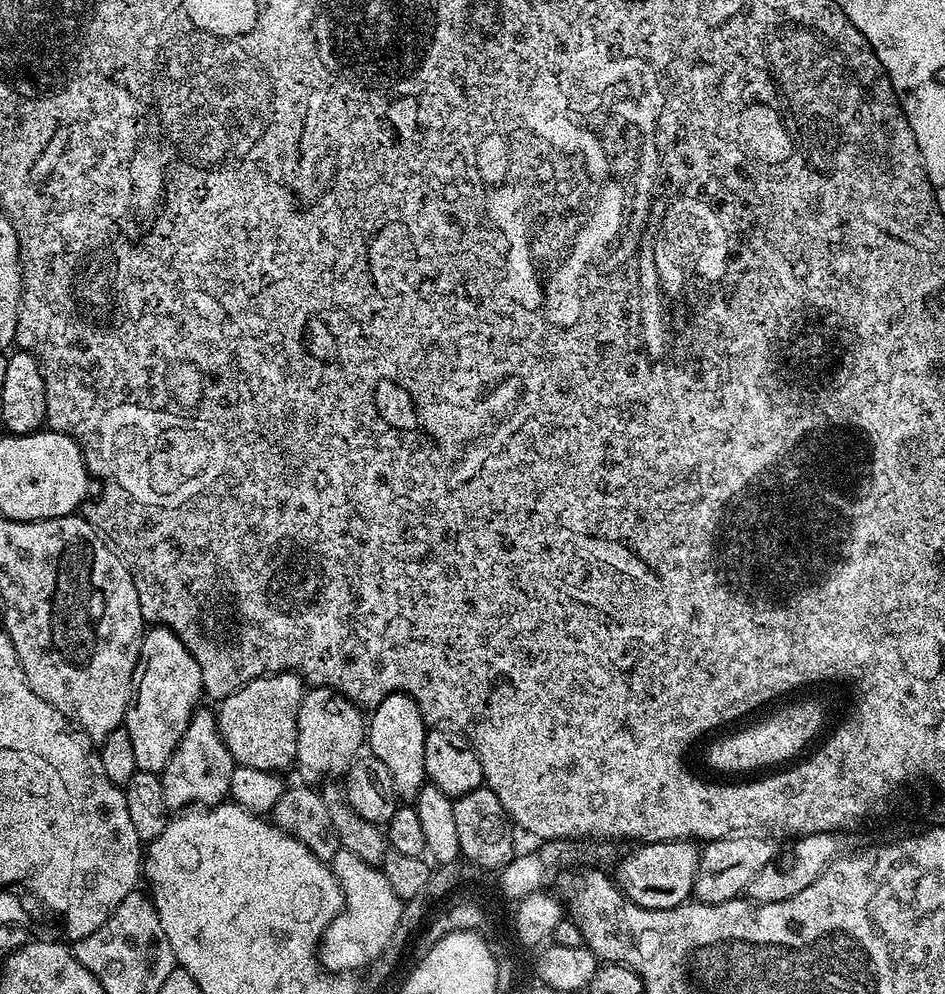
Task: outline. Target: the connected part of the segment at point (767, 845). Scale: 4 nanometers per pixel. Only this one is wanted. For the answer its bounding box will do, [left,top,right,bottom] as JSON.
[692,834,777,904]

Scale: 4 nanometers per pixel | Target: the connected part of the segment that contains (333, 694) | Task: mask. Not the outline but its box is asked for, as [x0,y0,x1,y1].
[294,687,366,786]

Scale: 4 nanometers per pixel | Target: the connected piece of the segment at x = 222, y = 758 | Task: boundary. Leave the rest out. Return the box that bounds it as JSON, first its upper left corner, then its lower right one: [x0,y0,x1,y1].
[159,711,237,810]

